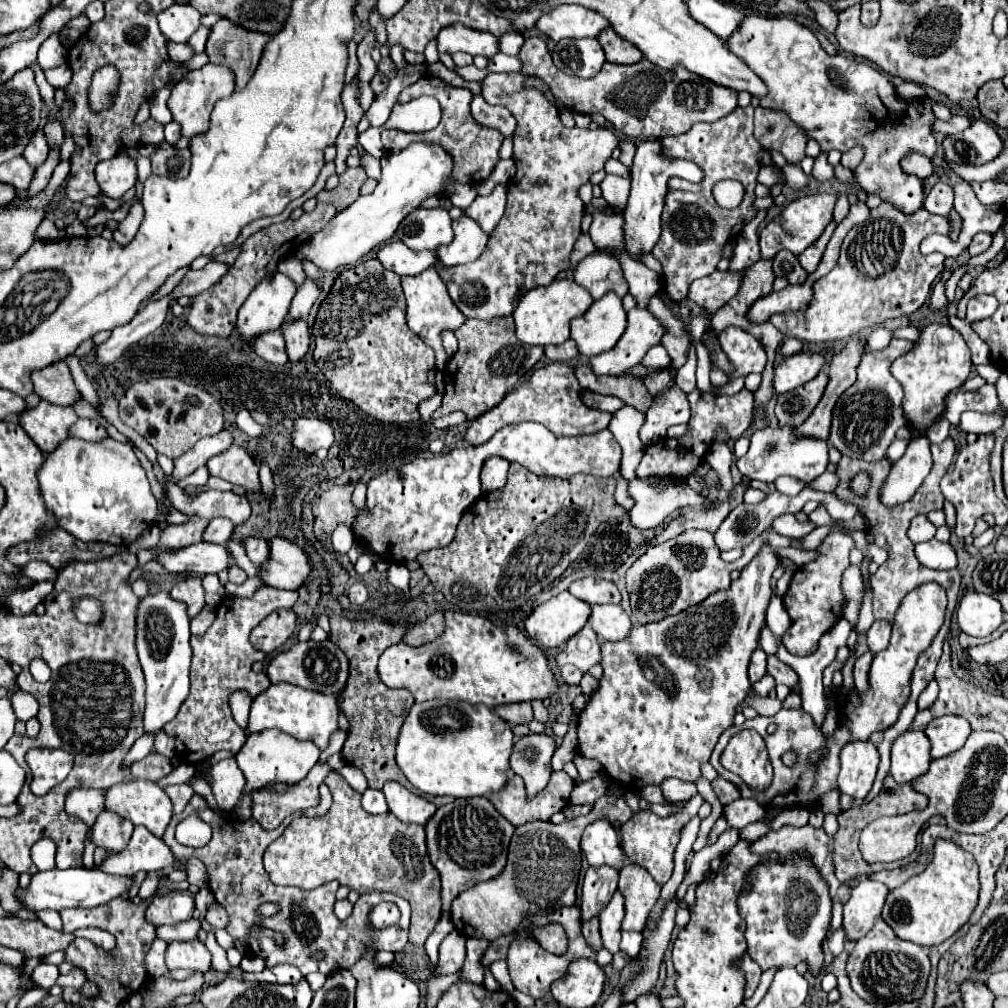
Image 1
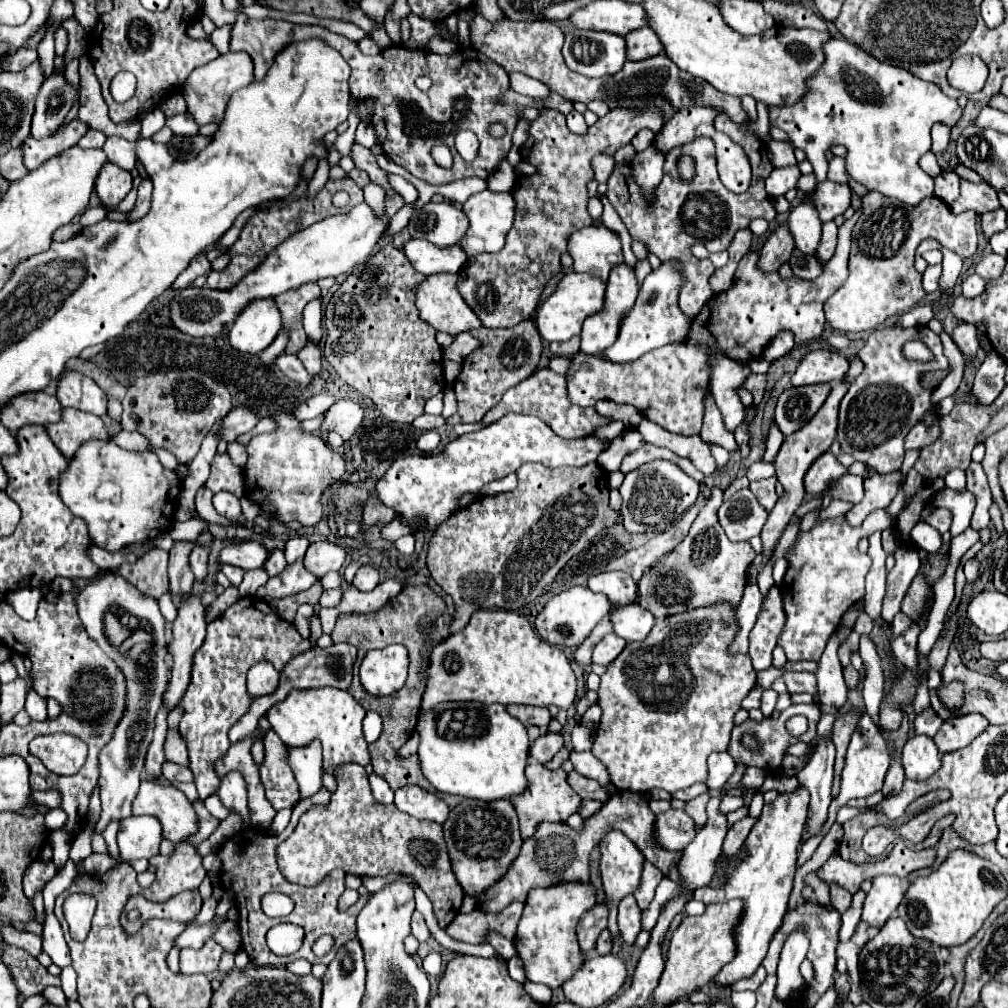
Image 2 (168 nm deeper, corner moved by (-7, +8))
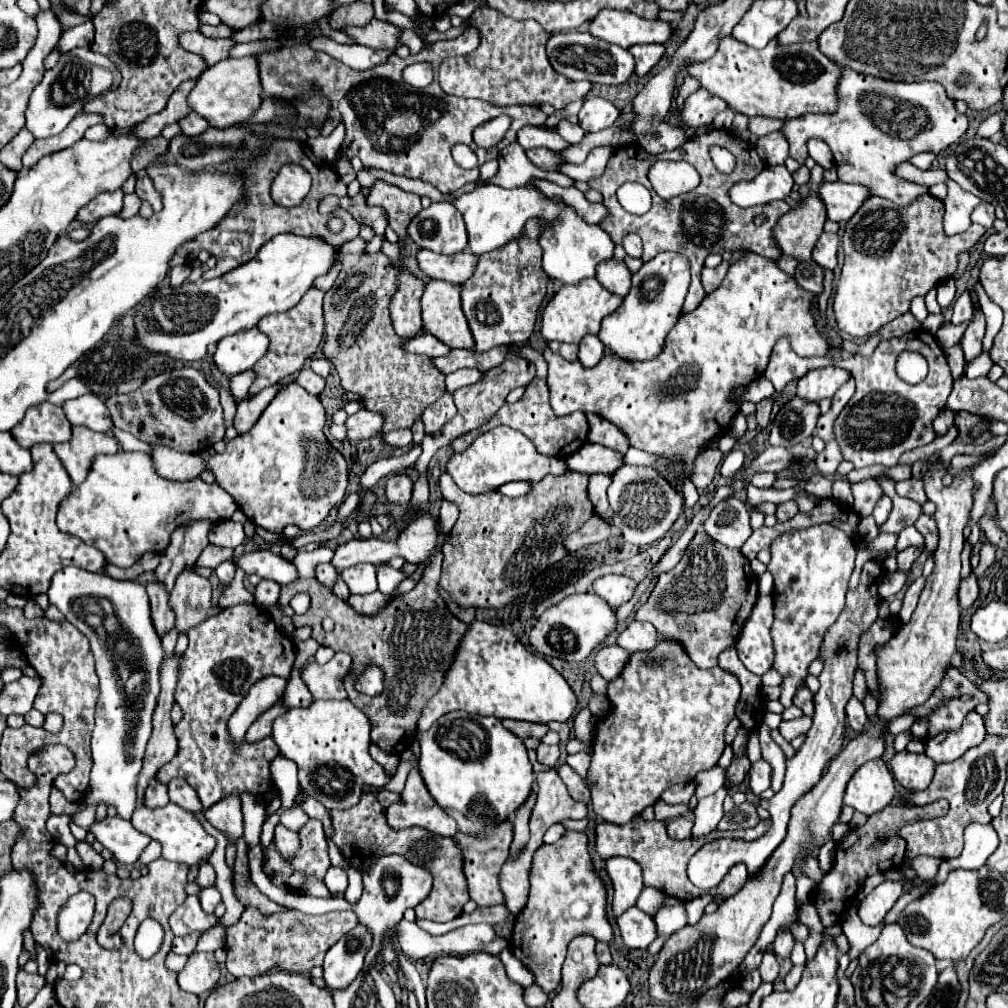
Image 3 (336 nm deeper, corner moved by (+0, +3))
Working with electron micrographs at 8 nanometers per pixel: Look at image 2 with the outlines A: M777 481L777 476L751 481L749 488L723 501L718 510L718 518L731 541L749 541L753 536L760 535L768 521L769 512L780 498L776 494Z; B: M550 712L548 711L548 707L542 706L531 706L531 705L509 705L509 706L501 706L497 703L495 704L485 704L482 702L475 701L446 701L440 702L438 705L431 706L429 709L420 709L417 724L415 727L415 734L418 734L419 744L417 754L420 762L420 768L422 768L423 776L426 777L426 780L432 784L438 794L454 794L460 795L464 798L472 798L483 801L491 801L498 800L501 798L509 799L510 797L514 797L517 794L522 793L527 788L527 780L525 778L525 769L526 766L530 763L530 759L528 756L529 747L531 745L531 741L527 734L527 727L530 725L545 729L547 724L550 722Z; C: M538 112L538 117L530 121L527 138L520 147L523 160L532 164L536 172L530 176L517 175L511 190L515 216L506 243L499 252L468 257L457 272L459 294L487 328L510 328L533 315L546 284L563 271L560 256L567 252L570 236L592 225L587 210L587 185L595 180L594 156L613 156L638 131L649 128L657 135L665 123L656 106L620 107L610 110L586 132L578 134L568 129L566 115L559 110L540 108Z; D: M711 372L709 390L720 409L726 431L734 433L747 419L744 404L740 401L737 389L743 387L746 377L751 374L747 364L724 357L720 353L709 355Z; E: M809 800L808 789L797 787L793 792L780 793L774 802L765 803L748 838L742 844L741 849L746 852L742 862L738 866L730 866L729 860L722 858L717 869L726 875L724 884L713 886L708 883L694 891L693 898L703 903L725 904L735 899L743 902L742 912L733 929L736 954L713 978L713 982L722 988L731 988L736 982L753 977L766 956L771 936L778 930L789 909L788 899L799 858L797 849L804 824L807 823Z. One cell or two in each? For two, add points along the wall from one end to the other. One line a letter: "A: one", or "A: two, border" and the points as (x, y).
A: two, border (749, 488), (755, 499), (768, 512)
B: two, border (505, 707), (509, 713), (527, 726)
C: one
D: one
E: one

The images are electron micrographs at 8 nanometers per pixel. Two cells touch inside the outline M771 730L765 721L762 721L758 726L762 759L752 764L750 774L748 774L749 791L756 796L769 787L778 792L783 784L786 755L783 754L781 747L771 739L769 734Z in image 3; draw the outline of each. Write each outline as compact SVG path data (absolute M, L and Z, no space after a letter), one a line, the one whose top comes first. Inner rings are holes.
M762 721L758 726L759 742L762 751L762 759L771 764L772 772L772 785L773 791L780 791L782 787L784 772L786 769L786 755L783 754L781 747L771 739L770 727Z
M763 759L752 764L750 774L748 774L749 783L748 787L754 795L760 795L765 789L768 789L772 785L772 772L771 764L767 763Z

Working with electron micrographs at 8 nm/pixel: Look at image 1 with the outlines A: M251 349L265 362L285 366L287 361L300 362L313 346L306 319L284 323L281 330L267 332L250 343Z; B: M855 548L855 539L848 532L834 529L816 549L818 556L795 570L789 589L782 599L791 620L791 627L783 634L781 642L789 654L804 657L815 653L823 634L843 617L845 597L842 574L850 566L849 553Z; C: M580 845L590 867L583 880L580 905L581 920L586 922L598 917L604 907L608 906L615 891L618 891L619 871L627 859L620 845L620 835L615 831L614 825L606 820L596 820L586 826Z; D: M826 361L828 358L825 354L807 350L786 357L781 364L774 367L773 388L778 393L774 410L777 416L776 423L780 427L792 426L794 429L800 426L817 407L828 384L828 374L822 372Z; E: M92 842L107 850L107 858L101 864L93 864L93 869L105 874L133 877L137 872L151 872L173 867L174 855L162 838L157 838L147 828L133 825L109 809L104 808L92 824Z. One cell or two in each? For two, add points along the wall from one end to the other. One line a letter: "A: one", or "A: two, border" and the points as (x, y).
A: two, border (281, 330), (280, 332), (284, 340), (284, 352), (288, 360)
B: one
C: two, border (590, 867), (605, 864), (612, 866), (618, 872)
D: two, border (822, 372), (803, 385), (778, 395)
E: two, border (134, 825), (127, 843), (118, 852), (107, 853)

